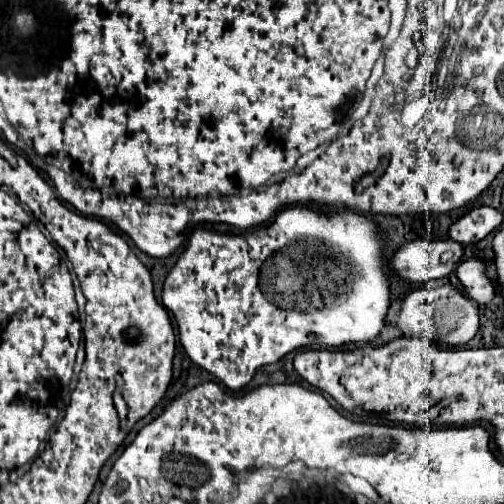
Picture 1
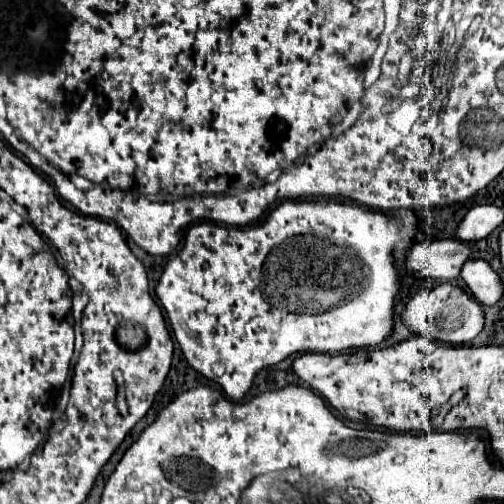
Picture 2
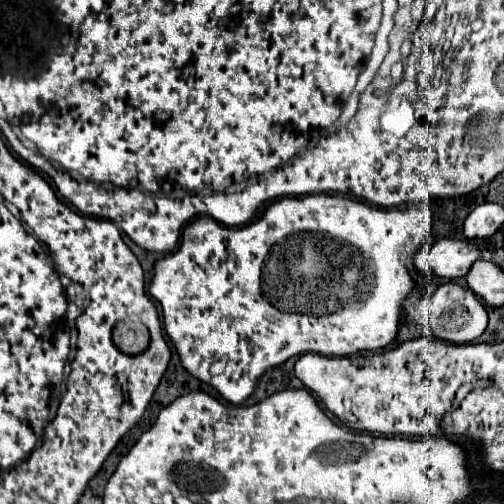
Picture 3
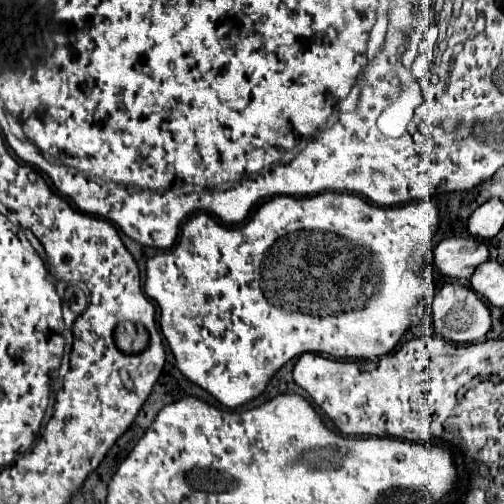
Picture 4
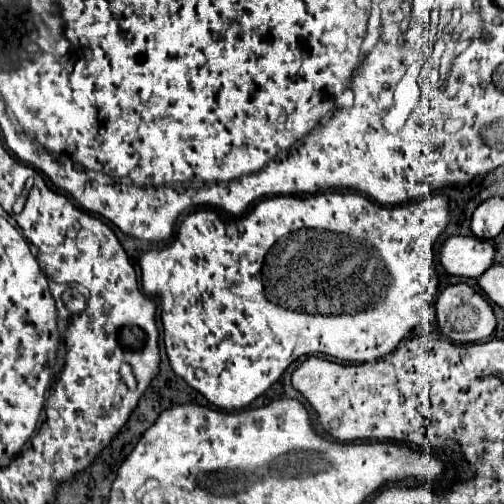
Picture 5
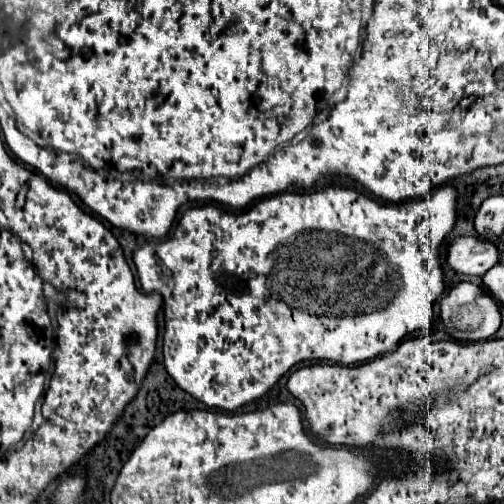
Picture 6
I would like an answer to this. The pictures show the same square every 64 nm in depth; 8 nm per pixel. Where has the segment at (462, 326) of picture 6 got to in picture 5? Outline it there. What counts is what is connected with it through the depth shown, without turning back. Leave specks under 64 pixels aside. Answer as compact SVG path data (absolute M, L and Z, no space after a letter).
M466 282L448 286L440 292L440 296L436 300L436 320L438 320L440 334L446 336L448 340L460 342L460 344L484 340L484 338L492 336L492 332L496 328L496 316L492 312L492 306L484 300L484 296L480 292L470 288Z

